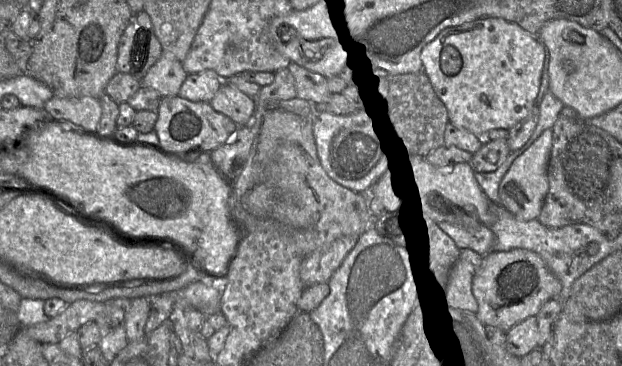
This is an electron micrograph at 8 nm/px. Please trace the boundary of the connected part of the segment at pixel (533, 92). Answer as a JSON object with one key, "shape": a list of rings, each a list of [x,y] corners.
{"shape":[[[485,16],[442,30],[422,49],[421,60],[424,73],[448,110],[449,121],[484,138],[493,129],[511,129],[537,105],[546,64],[546,47],[537,36],[517,23]]]}

